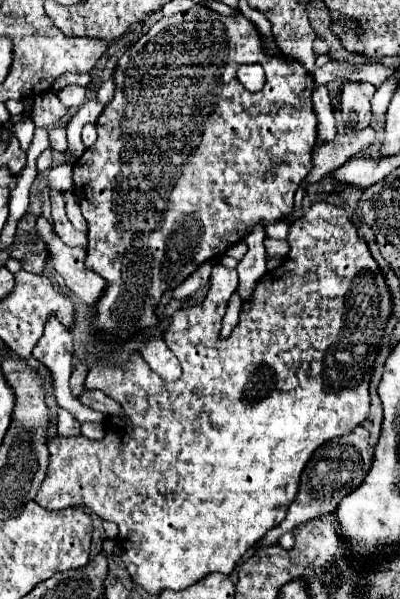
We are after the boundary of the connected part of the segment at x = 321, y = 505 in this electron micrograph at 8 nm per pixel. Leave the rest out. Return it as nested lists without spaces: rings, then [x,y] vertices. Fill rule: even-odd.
[[[361,425],[355,427],[351,433],[331,439],[325,445],[321,445],[319,449],[315,449],[315,453],[311,455],[309,463],[303,469],[301,475],[301,489],[297,499],[291,503],[287,517],[281,525],[277,525],[275,529],[271,529],[261,543],[257,543],[255,547],[269,547],[269,545],[277,545],[277,539],[285,533],[285,531],[293,531],[295,527],[307,523],[309,519],[323,515],[323,513],[333,513],[339,505],[339,501],[349,495],[353,489],[357,489],[365,475],[369,473],[371,467],[371,453],[369,453],[369,433],[367,429],[363,429]]]

